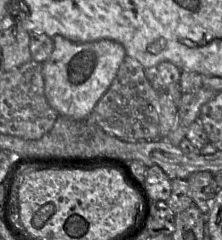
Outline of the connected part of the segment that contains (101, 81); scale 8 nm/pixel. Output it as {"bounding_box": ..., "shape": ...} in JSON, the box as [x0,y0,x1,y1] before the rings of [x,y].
{"bounding_box":[42,35,127,121],"shape":[[[62,35],[52,38],[53,50],[42,63],[46,99],[59,116],[75,121],[86,120],[111,86],[127,56],[126,49],[121,43],[111,39],[75,42]]]}

